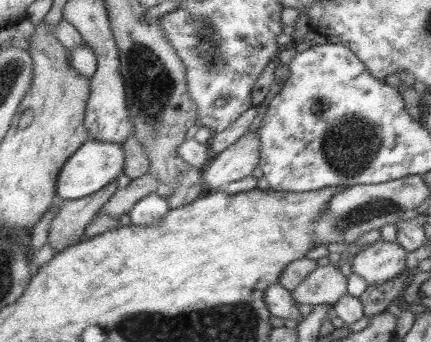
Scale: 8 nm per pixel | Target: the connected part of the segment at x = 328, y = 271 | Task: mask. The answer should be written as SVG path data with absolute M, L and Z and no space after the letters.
M333 264L317 266L291 292L296 305L334 304L347 294L347 277Z

